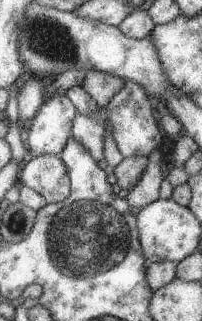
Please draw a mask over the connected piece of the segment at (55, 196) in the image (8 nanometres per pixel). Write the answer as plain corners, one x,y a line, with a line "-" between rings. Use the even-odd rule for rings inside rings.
36,155
20,174
20,184
36,190
46,203
58,204
72,193
68,170
58,155

